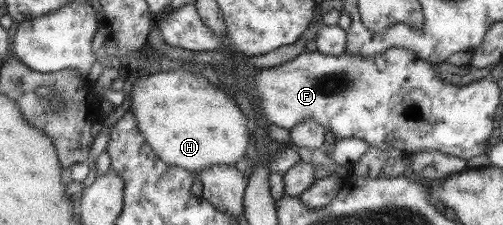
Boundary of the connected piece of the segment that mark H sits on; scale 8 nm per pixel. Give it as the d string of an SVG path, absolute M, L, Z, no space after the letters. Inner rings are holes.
M181 69L167 72L156 70L133 79L126 97L129 97L129 112L133 114L135 128L139 130L153 154L166 165L195 173L211 165L234 167L235 161L249 151L250 125L246 117L242 115L228 91L211 84L201 74L191 74Z

